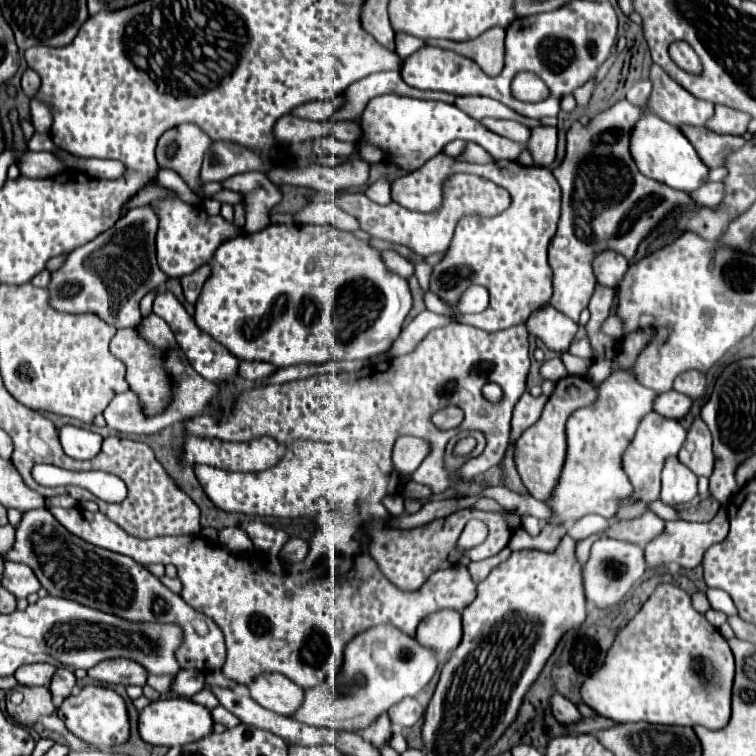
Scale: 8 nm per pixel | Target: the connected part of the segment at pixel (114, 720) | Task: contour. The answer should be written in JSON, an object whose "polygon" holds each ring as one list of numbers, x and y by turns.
{"polygon":[[85,686,79,694,73,694,63,700,59,708,59,716,63,714,65,726,83,742,95,746,95,748,113,748,119,744,125,744,131,736,131,722,127,714,125,700,109,688,103,686]]}

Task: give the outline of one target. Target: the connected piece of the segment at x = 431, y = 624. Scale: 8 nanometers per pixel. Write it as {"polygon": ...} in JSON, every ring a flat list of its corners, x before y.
{"polygon":[[441,610,427,616,417,628,417,642,435,654,451,654,461,642,461,614]]}

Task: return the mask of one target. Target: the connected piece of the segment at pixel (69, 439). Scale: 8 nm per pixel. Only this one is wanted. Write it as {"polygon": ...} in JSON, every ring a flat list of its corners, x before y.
{"polygon":[[65,424,59,430,59,436,61,436,61,446,65,454,77,460,89,460,97,456,101,450,101,442,103,442,101,434,95,434,91,430,85,430,73,424]]}

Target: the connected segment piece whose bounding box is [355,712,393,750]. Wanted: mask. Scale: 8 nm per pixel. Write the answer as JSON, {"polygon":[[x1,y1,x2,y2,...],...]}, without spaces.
{"polygon":[[381,714,381,718,377,718,373,722,373,726,367,726,365,730,357,730,355,734,359,734,361,738,367,738,367,742,371,742,373,746,377,746,377,750,381,750,385,744,391,742,393,736,393,724,389,714]]}

